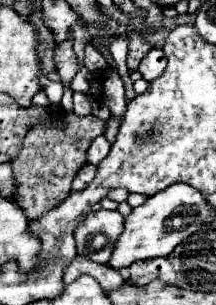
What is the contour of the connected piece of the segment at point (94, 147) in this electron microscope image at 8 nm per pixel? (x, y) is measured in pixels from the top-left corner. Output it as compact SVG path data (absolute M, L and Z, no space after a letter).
M97 136L97 138L91 142L89 150L87 150L87 162L89 162L89 164L99 164L99 160L109 154L109 150L111 150L109 140L107 140L105 136Z

